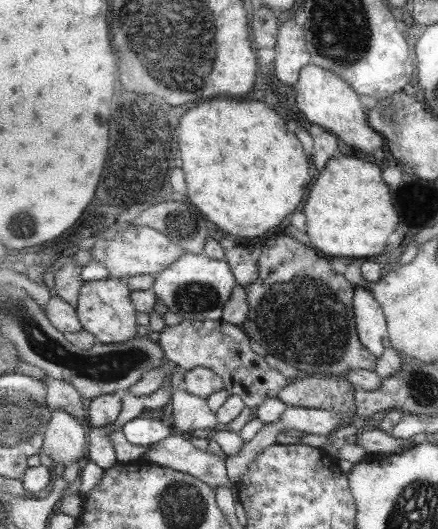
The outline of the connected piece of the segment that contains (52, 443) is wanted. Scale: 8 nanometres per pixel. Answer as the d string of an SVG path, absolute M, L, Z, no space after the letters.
M64 410L53 411L50 426L42 445L42 453L47 454L56 465L69 466L73 460L83 458L87 448L87 432L81 420L73 418Z

